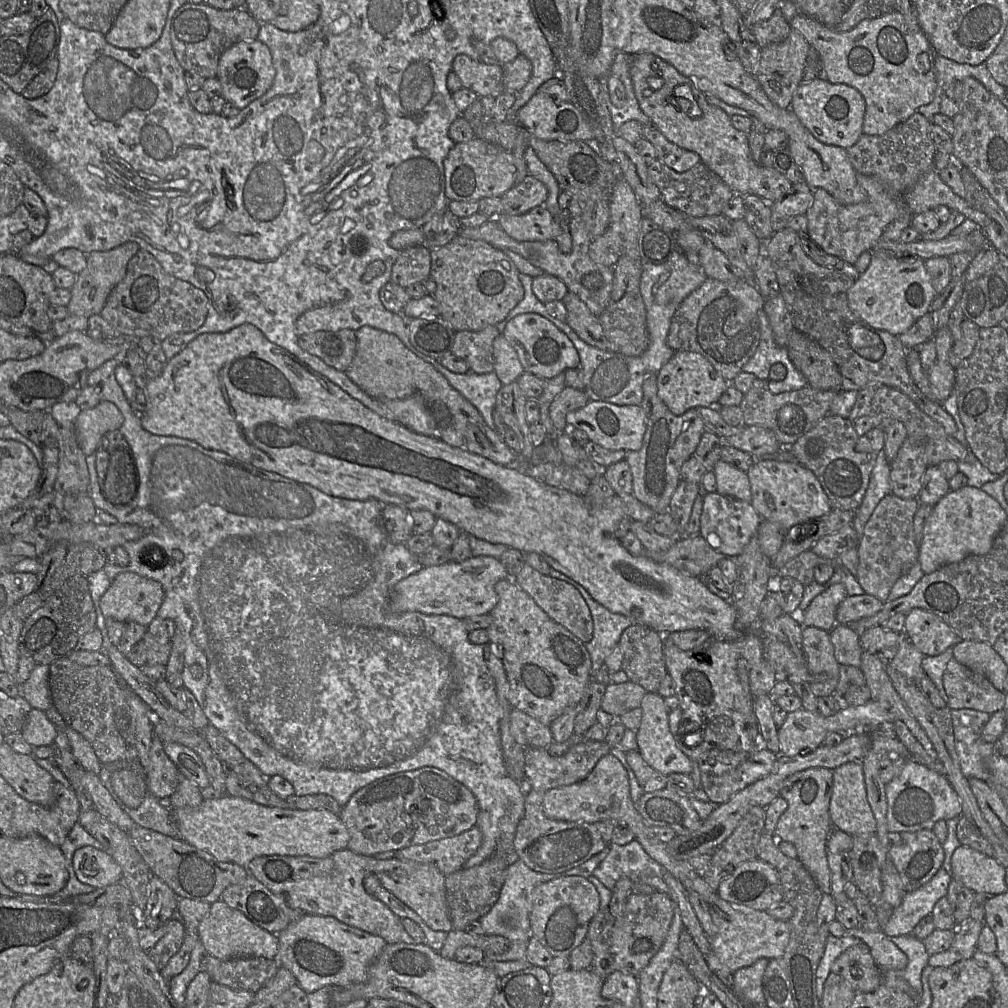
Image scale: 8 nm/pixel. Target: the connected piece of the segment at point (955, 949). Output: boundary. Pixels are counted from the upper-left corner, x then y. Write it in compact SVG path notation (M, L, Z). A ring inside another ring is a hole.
M968 919L955 929L955 936L950 948L944 952L930 955L928 965L948 967L973 957L984 921Z

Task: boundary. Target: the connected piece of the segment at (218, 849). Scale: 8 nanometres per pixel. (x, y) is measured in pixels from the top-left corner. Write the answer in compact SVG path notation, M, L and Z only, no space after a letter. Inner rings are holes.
M234 796L203 799L194 809L176 809L172 818L177 823L179 838L186 843L210 853L218 861L236 863L247 867L258 856L288 855L324 858L336 851L346 849L350 839L347 827L336 815L328 810L290 810L258 804Z

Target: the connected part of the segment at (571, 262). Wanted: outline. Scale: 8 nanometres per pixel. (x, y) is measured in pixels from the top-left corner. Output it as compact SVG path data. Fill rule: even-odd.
M582 215L576 217L568 216L567 223L572 238L572 249L569 253L562 253L555 240L517 241L502 230L496 219L488 219L479 227L461 227L458 235L474 240L483 240L501 250L512 260L519 273L529 275L532 278L545 274L559 278L565 283L568 291L575 293L586 304L591 313L598 317L606 309L609 303L613 289L614 270L613 267L597 264L590 259L589 246L594 238L590 235L582 219Z

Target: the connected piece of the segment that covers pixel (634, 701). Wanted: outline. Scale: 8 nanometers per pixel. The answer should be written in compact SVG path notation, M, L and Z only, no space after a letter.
M628 681L625 683L610 683L601 701L601 709L619 717L630 710L639 708L647 691L640 685Z

